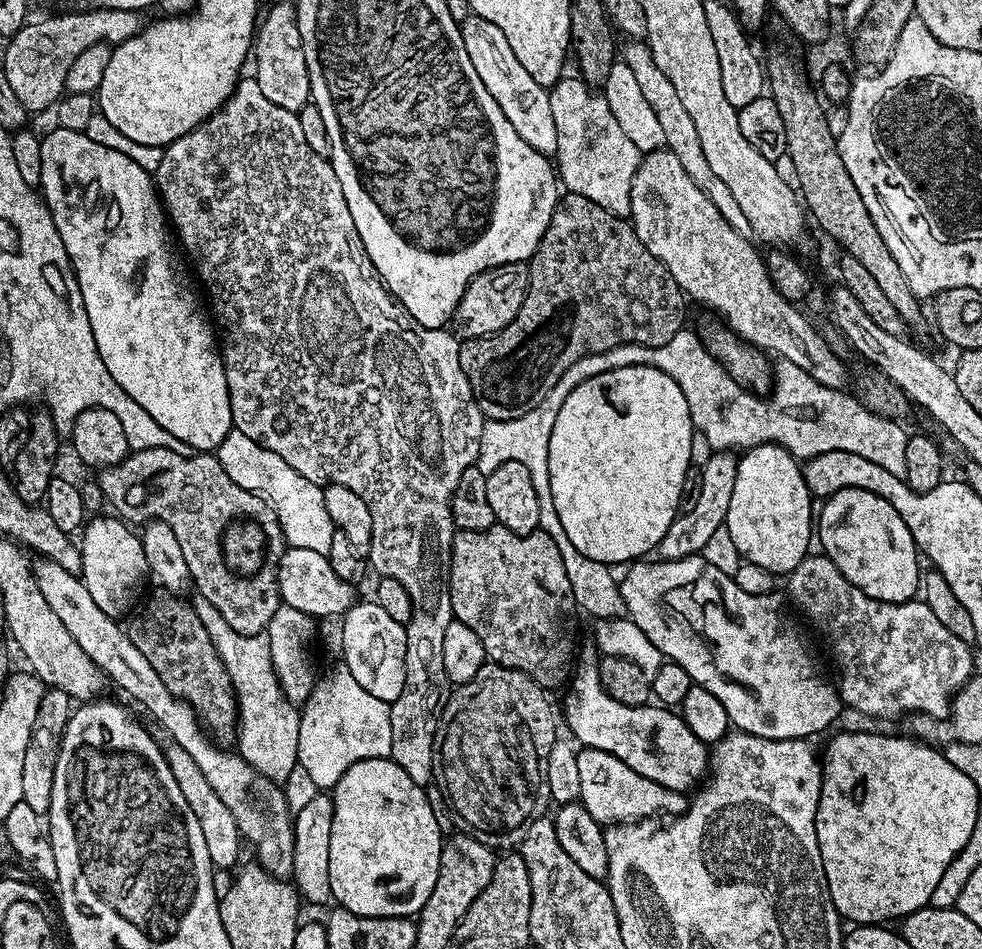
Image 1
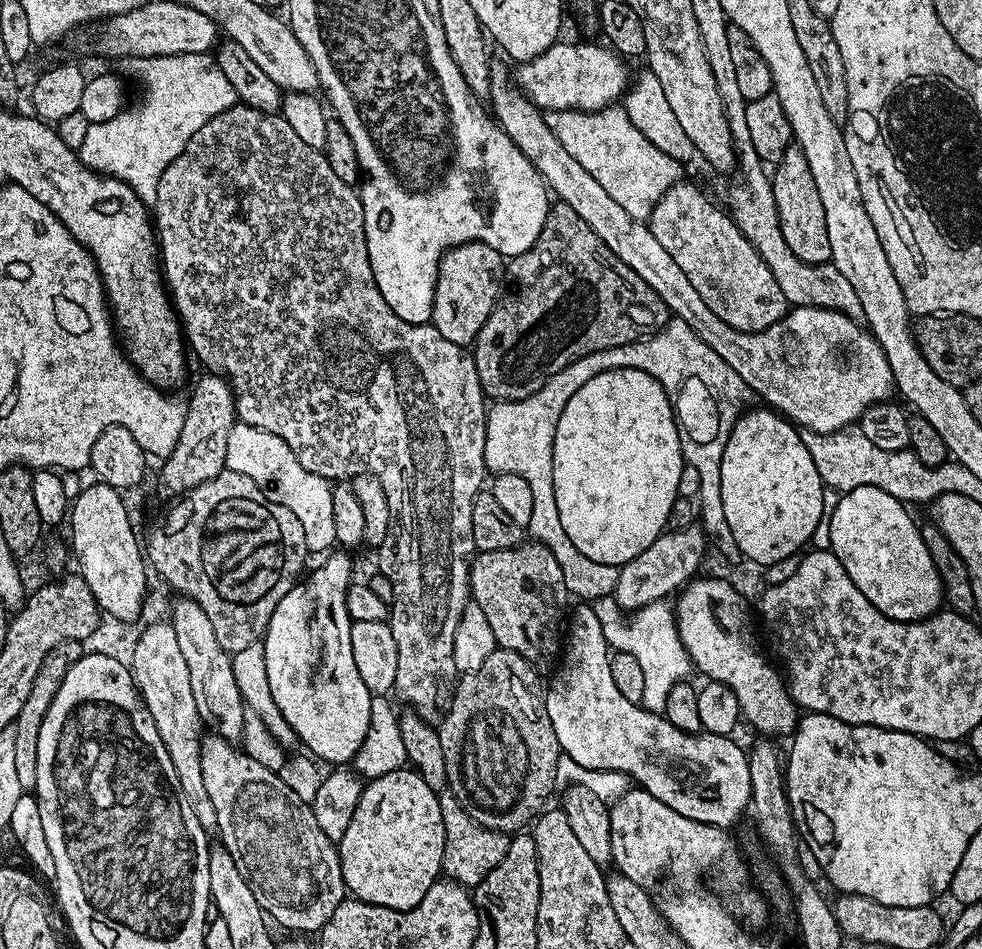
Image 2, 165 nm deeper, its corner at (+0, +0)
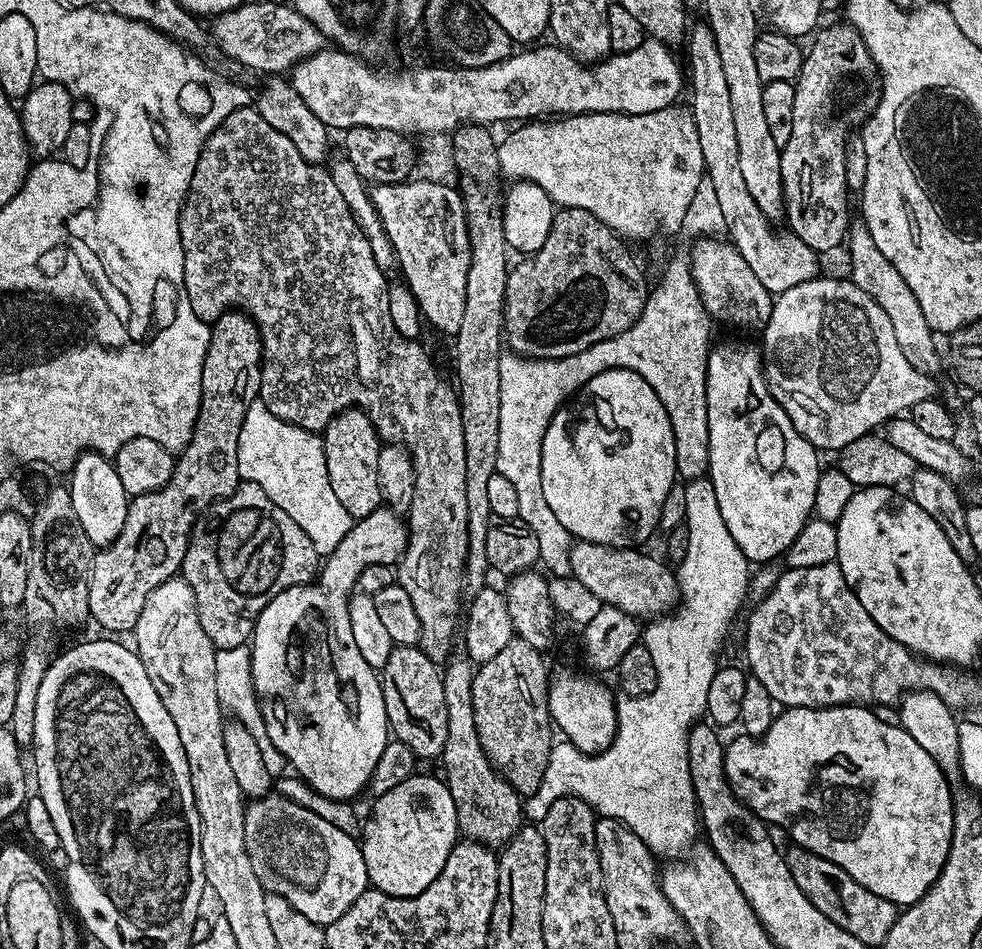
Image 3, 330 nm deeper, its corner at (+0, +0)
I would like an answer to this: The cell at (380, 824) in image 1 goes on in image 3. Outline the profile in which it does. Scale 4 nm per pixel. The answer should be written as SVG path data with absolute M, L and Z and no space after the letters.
M413 774L394 786L394 790L386 790L386 794L375 797L374 803L376 805L368 816L368 825L360 840L360 849L366 858L369 885L388 896L422 894L422 890L426 890L426 886L430 886L438 878L438 874L442 874L446 858L450 858L452 847L458 843L454 798L450 798L447 783L440 778L435 780L432 776Z

